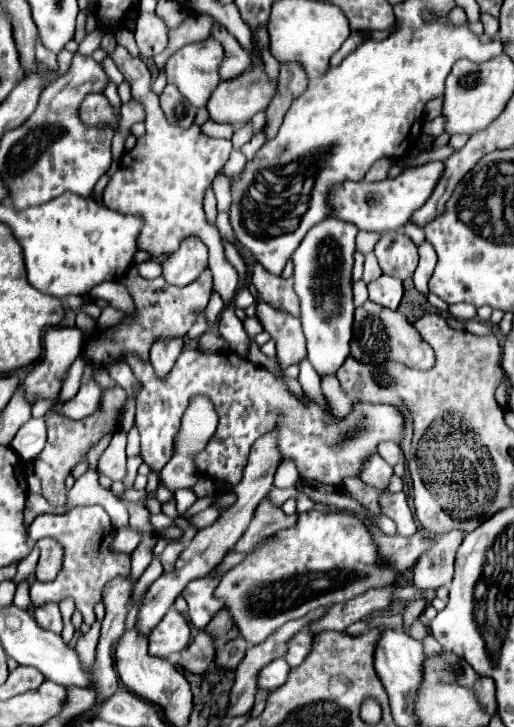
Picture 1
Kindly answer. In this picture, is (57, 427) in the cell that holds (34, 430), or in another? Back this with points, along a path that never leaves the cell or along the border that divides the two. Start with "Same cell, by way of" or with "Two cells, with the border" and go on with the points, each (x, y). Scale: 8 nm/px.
Two cells, with the border (30, 465), (31, 461), (40, 452), (42, 452), (47, 442), (47, 428), (45, 427), (45, 420), (43, 417)

